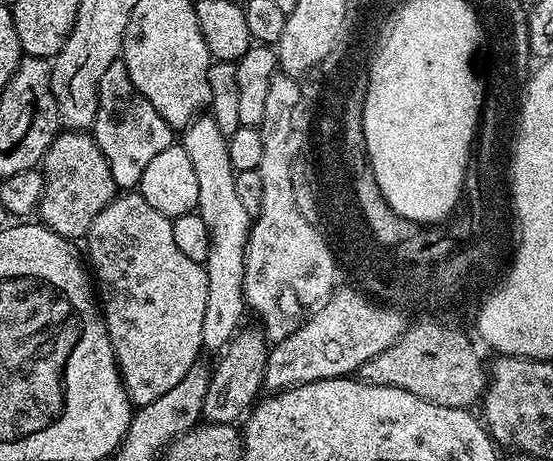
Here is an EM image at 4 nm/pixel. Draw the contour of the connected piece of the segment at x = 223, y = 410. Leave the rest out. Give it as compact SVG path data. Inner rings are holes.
M243 326L217 356L218 364L213 364L208 381L208 393L204 393L202 402L202 419L205 422L237 424L259 398L264 387L268 340L257 326L254 327Z

